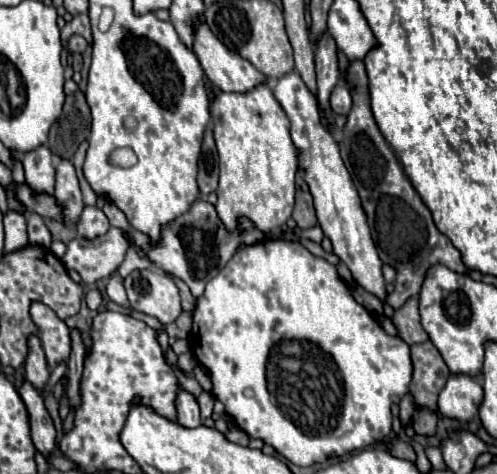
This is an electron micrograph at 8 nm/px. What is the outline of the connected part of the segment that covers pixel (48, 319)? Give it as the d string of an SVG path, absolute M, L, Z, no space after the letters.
M34 302L30 306L30 318L38 328L42 348L46 352L48 368L56 368L58 362L68 360L70 354L70 328L60 320L46 304Z

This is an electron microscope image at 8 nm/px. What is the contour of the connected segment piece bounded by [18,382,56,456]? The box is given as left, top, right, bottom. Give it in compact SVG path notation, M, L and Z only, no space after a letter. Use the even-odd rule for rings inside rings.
M24 382L18 388L18 394L22 396L22 402L26 404L28 416L30 416L30 434L34 446L48 456L54 450L54 440L56 440L56 430L50 420L50 414L44 408L44 400L40 396L40 390L34 388L30 382Z

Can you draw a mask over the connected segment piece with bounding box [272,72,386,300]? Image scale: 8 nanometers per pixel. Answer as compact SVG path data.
M290 72L284 78L280 78L274 84L272 92L290 120L290 134L300 154L300 168L306 170L306 182L314 196L316 216L318 216L324 236L330 238L334 246L334 254L350 268L354 280L370 294L384 300L386 288L384 288L384 278L382 278L382 262L374 248L370 228L366 224L366 214L360 206L360 196L340 158L338 142L320 124L316 96L306 88L306 84L302 84L302 78L296 72Z

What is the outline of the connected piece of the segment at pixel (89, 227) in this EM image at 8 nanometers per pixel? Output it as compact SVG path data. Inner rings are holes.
M86 206L84 212L82 212L82 216L80 216L80 220L78 220L78 224L76 224L78 234L80 234L82 238L88 238L88 240L92 240L94 236L106 234L108 228L110 228L108 218L106 218L104 212L102 212L100 208L96 208L96 206Z

